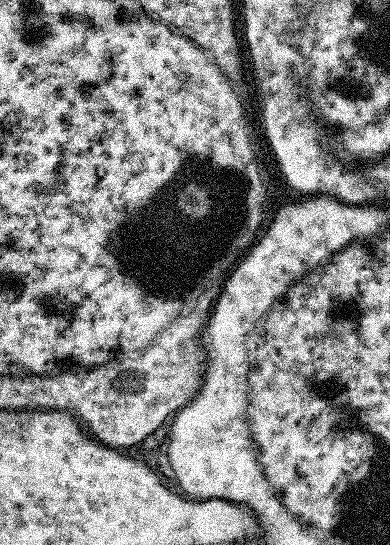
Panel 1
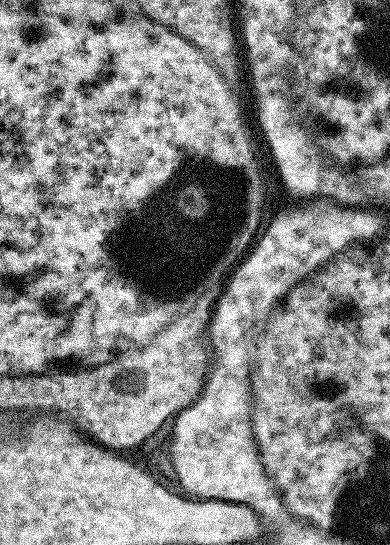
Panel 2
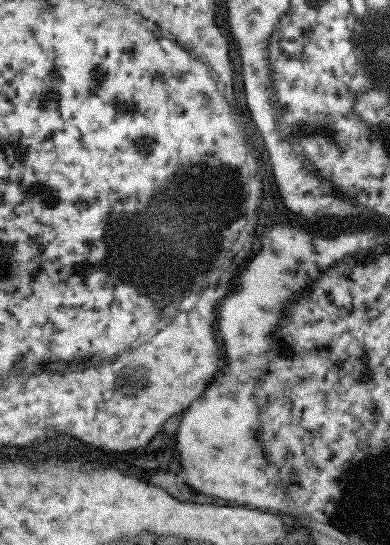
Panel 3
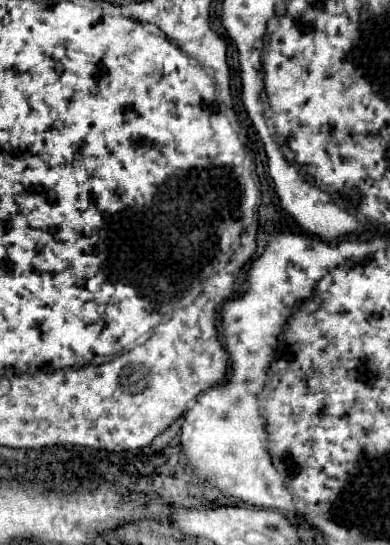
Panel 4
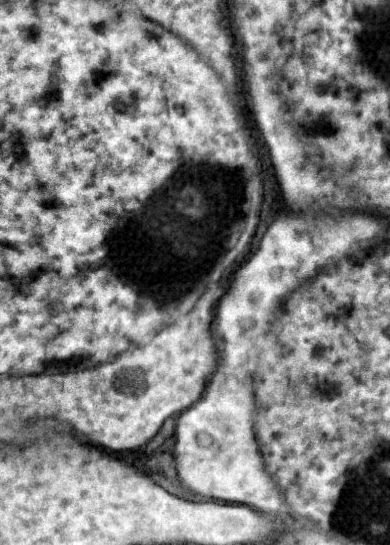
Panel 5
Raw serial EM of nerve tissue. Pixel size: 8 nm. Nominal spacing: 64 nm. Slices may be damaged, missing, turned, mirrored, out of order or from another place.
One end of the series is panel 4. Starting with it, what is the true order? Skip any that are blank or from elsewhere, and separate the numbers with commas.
4, 3, 5, 2, 1

